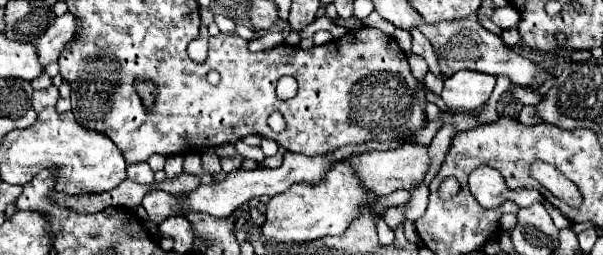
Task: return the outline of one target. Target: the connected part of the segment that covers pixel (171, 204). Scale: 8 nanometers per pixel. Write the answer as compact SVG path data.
M151 191L143 199L143 207L149 213L149 219L155 225L159 225L169 215L181 215L177 211L177 203L181 203L181 197L183 195L169 195L169 193L163 193L163 191Z

